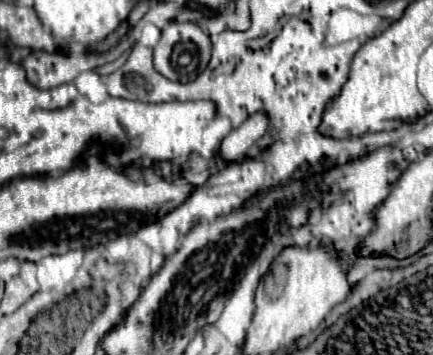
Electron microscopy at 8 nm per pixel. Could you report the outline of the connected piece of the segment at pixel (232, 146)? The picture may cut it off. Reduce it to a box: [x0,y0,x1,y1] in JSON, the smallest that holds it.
[220,112,268,162]

